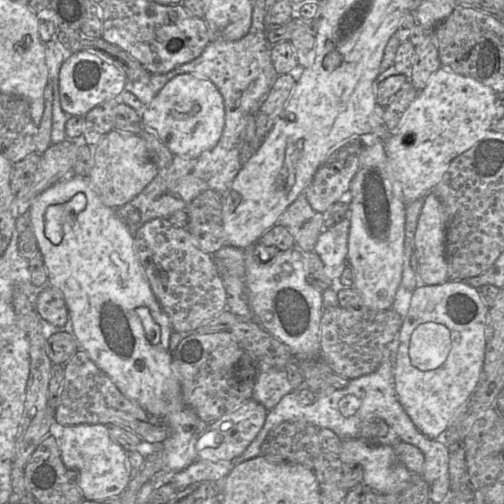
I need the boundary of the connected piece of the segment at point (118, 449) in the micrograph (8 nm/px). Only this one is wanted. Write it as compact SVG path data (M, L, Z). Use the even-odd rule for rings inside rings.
M105 424L63 426L59 445L63 463L73 470L84 499L98 500L120 497L130 479L127 451L115 442Z

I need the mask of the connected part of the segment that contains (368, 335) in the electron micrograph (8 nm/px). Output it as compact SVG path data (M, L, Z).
M341 306L323 309L320 320L320 356L336 374L349 380L376 370L387 345L397 338L402 317L393 309L375 311L367 308L343 308Z

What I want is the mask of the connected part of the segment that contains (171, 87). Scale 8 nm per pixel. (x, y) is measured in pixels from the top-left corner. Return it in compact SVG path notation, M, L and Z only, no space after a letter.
M179 74L170 79L144 107L141 122L169 148L173 155L196 156L219 141L225 122L225 106L218 88L206 78Z

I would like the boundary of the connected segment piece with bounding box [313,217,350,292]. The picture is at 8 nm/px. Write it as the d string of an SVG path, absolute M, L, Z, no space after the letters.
M345 217L333 227L324 229L313 250L319 255L324 273L331 280L330 288L335 292L344 288L339 282L339 277L347 265L349 228L350 221Z

